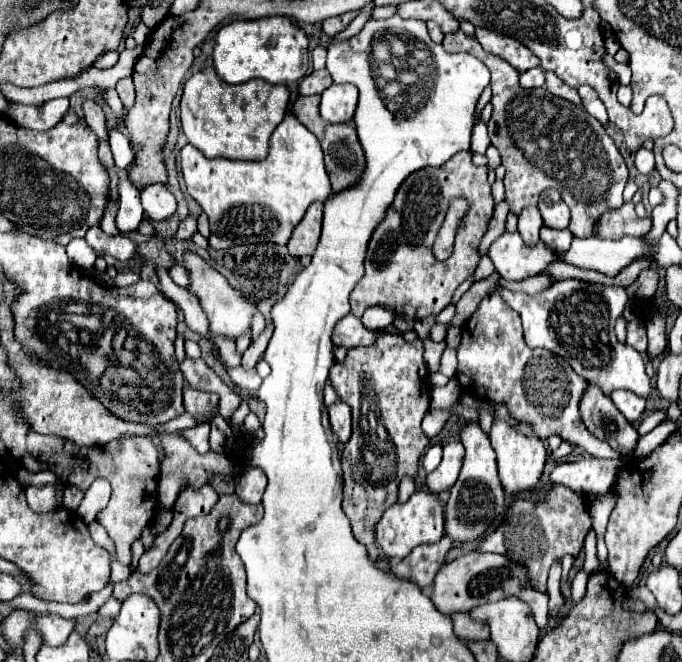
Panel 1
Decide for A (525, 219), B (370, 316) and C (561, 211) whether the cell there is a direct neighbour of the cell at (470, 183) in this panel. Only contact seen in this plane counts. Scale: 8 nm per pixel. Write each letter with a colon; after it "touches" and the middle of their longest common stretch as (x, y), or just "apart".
A: apart
B: touches (379, 306)
C: apart

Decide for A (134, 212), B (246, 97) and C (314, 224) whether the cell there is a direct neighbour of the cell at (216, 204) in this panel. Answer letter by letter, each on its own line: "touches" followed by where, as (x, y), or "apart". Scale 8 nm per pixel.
A: apart
B: touches (240, 159)
C: touches (302, 218)

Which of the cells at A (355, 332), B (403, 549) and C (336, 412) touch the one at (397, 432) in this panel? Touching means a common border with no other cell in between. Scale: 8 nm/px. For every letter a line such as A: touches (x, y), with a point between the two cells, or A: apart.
A: touches (365, 345)
B: touches (376, 526)
C: touches (351, 418)

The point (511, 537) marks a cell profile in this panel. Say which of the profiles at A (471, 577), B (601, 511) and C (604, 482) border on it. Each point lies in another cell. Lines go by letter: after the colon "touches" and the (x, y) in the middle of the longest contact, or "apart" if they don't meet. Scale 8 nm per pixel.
A: touches (516, 563)
B: touches (589, 516)
C: touches (570, 489)

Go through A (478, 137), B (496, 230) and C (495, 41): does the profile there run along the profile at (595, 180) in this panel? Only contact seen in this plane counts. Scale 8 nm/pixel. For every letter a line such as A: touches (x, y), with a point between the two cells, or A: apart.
A: touches (487, 133)
B: touches (508, 205)
C: touches (495, 55)

